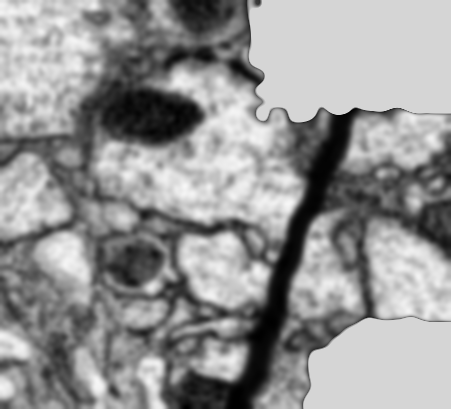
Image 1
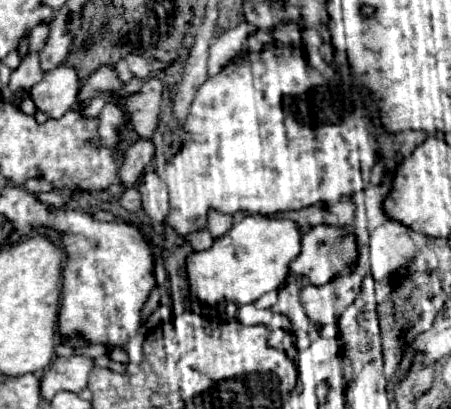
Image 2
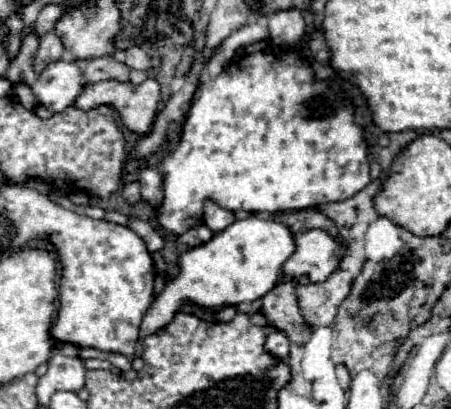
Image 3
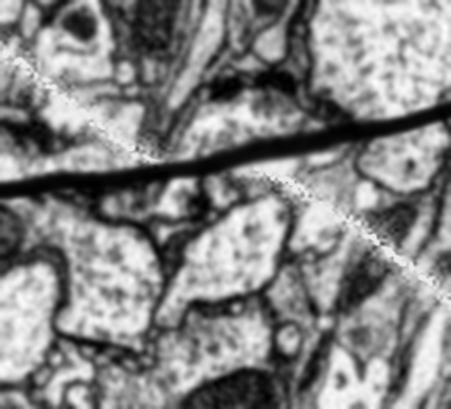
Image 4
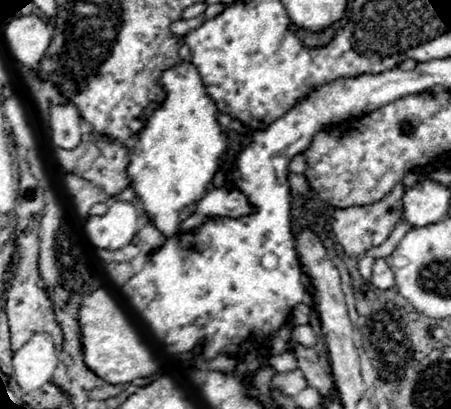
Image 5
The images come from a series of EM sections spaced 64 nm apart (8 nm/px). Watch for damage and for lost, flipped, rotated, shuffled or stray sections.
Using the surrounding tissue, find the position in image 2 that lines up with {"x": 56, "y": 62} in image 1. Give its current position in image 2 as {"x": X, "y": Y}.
{"x": 407, "y": 56}

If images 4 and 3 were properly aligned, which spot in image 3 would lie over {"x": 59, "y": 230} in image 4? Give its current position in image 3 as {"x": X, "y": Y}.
{"x": 52, "y": 233}

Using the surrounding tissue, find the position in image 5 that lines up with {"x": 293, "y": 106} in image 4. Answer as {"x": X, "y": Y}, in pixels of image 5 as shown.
{"x": 223, "y": 358}

